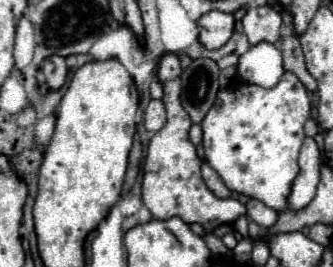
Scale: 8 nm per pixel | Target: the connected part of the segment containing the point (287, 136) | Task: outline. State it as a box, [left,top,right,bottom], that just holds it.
[202,72,310,210]

